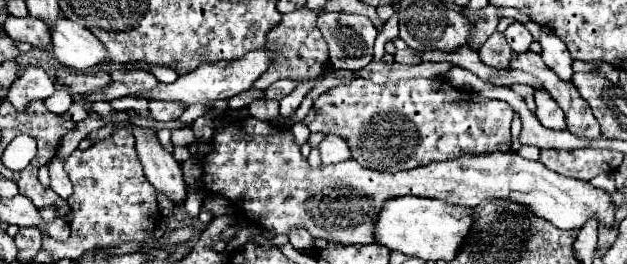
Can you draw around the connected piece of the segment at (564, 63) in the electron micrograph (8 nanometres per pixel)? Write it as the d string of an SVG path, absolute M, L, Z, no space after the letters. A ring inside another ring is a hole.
M541 29L541 31L543 31L543 35L541 35L539 43L543 47L543 53L541 53L543 61L547 63L547 67L551 67L555 71L555 75L559 79L571 81L571 75L573 75L573 69L571 69L573 59L567 53L565 43L555 33L551 33L549 29Z

